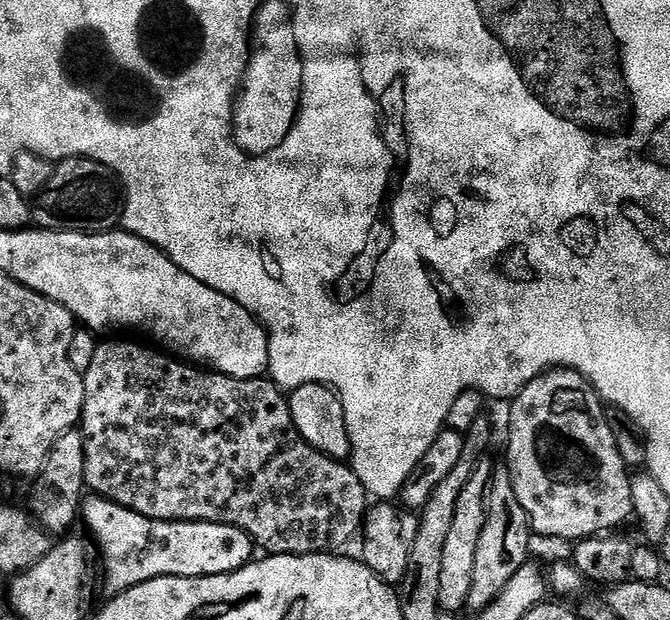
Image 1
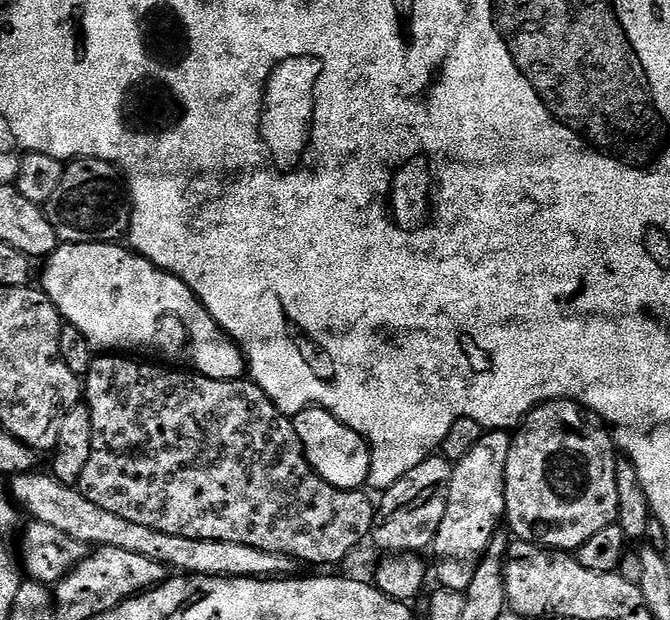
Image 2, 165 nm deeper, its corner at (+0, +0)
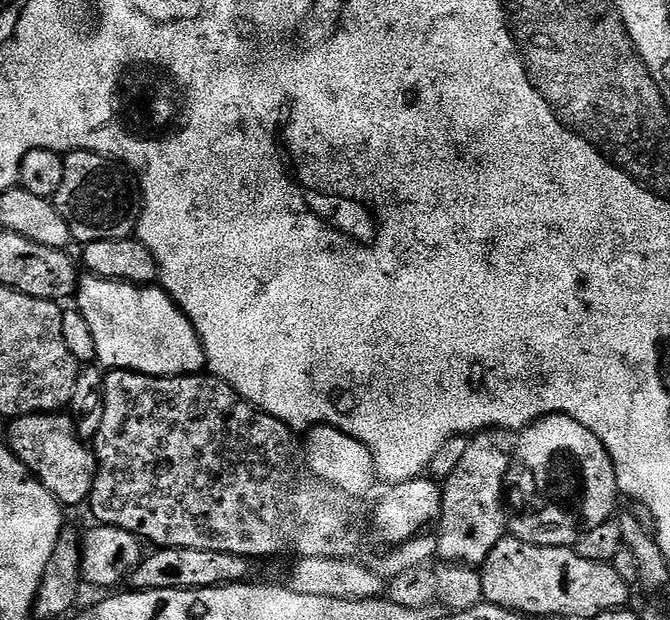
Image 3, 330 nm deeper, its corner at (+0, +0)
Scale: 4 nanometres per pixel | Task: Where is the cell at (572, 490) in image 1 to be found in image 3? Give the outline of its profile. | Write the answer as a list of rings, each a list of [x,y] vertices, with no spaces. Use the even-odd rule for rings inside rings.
[[[557,414],[543,416],[535,420],[519,433],[520,441],[514,444],[510,456],[510,480],[516,483],[516,492],[520,495],[520,513],[509,515],[506,528],[511,535],[527,544],[537,544],[547,548],[562,548],[575,545],[576,539],[594,526],[613,519],[616,508],[616,496],[620,487],[616,481],[614,462],[602,446],[602,442],[582,422],[574,418]]]

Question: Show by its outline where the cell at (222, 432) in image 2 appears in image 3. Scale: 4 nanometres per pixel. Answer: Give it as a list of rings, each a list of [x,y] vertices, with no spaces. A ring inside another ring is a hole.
[[[121,368],[109,371],[104,377],[104,409],[102,410],[102,427],[98,429],[98,434],[94,441],[94,451],[96,453],[96,477],[92,486],[92,492],[86,501],[87,507],[92,507],[93,521],[96,524],[105,524],[106,526],[118,526],[118,530],[130,530],[130,534],[139,536],[141,541],[147,542],[156,548],[189,548],[190,550],[214,550],[215,552],[225,552],[226,554],[234,554],[235,556],[247,556],[255,558],[255,556],[288,556],[287,558],[342,558],[347,560],[355,557],[359,553],[360,548],[364,545],[366,539],[366,529],[370,524],[370,516],[364,512],[363,499],[346,494],[342,490],[338,490],[334,486],[330,486],[326,482],[322,482],[308,468],[308,463],[304,457],[304,446],[301,437],[297,435],[293,429],[287,424],[281,422],[278,418],[274,418],[270,414],[266,414],[261,408],[256,408],[247,400],[240,399],[240,395],[228,385],[224,380],[219,380],[211,374],[193,374],[190,376],[147,376],[141,372],[127,372]]]

